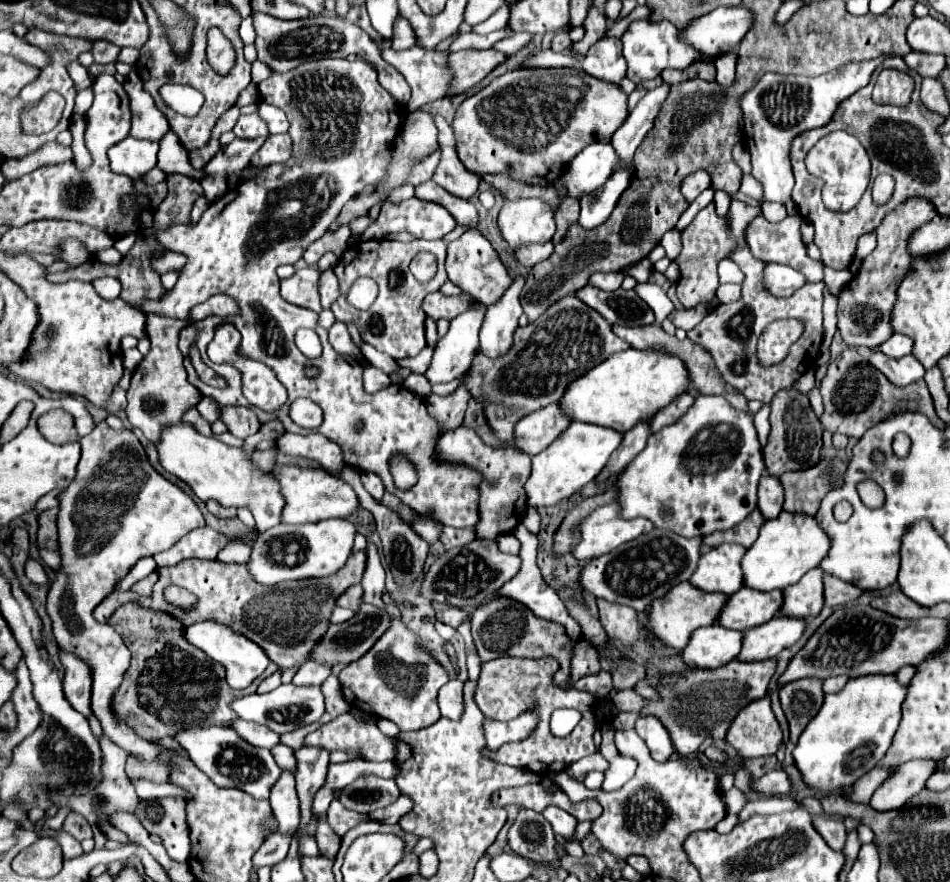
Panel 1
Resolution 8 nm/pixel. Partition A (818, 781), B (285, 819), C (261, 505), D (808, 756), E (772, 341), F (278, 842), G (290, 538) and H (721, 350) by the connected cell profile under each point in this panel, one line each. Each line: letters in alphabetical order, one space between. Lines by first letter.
A D
B
C
E
F
G
H

